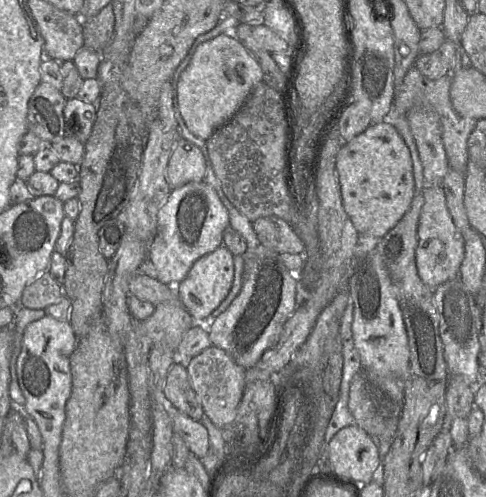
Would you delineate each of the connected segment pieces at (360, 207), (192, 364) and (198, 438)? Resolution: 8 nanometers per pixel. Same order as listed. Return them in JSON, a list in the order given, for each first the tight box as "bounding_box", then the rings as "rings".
[{"bounding_box":[336,121,414,240],"rings":[[[384,121],[372,123],[361,134],[354,137],[351,141],[343,144],[336,157],[336,171],[338,174],[344,210],[360,236],[371,236],[380,240],[404,217],[409,210],[414,196],[413,163],[408,146],[393,125]]]},{"bounding_box":[187,345,246,428],"rings":[[[211,345],[190,359],[187,365],[189,381],[194,389],[203,412],[218,428],[230,425],[243,397],[246,369],[237,365],[221,348]]]},{"bounding_box":[170,407,209,459],"rings":[[[170,407],[173,432],[178,433],[185,441],[190,452],[202,459],[209,452],[207,429],[200,421],[195,421],[179,410]]]}]

